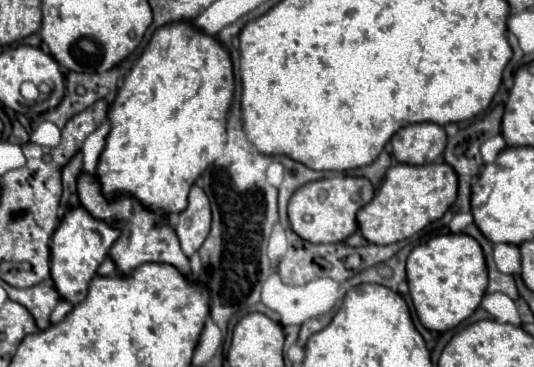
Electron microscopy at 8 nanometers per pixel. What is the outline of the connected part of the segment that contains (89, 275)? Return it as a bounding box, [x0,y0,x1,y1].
[52,206,120,304]

